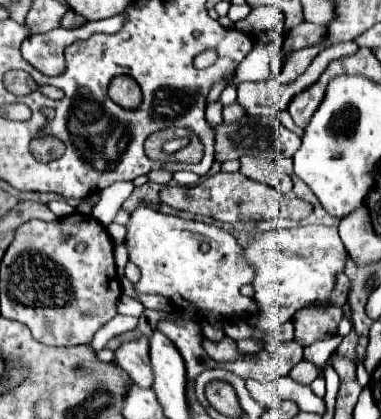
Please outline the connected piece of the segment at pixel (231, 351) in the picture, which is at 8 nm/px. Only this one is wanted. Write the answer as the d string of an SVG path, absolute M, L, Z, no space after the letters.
M204 337L202 347L214 361L232 361L232 359L244 357L236 351L236 341L232 341L230 337L224 337L220 341L210 341L210 339Z

